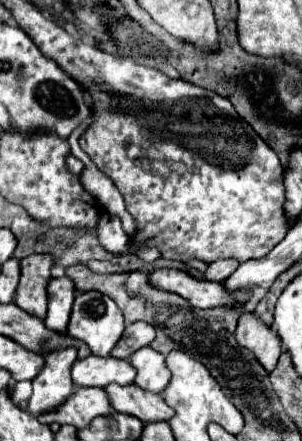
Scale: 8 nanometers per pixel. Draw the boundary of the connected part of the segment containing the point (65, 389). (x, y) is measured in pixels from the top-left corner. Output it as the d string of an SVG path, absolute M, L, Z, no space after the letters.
M56 348L48 350L44 356L44 366L32 380L32 396L28 400L28 412L38 416L60 406L72 394L70 368L76 360L76 348Z

